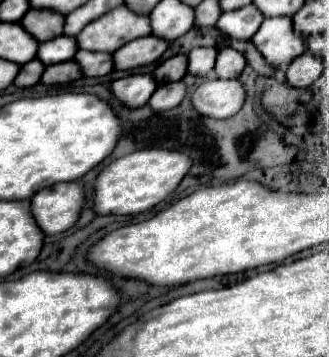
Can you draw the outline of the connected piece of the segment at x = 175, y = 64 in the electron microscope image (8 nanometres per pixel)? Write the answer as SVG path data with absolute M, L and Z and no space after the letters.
M175 55L175 57L163 61L163 63L157 67L155 73L153 73L153 77L155 77L159 83L163 83L165 79L167 79L167 81L175 81L175 79L179 81L179 79L185 77L185 73L187 73L187 57L185 57L185 55Z

